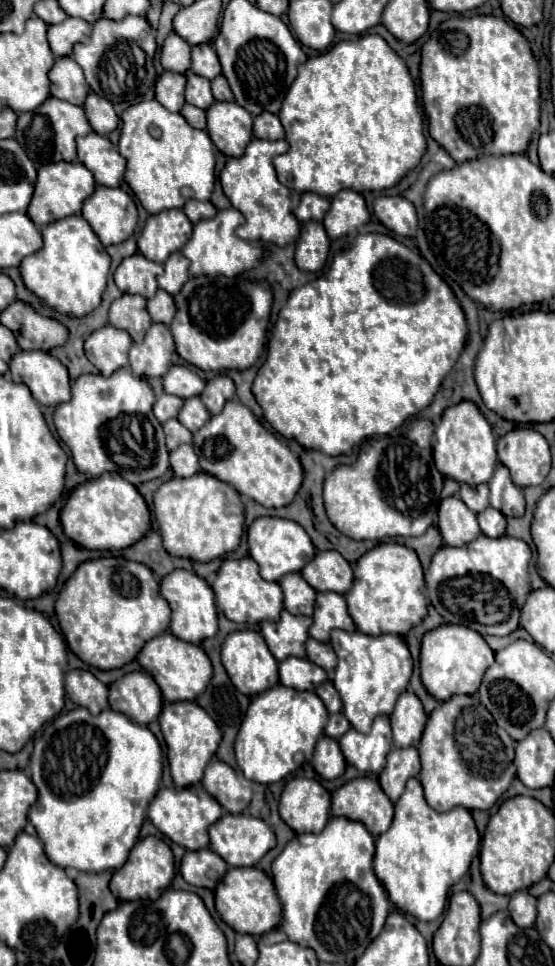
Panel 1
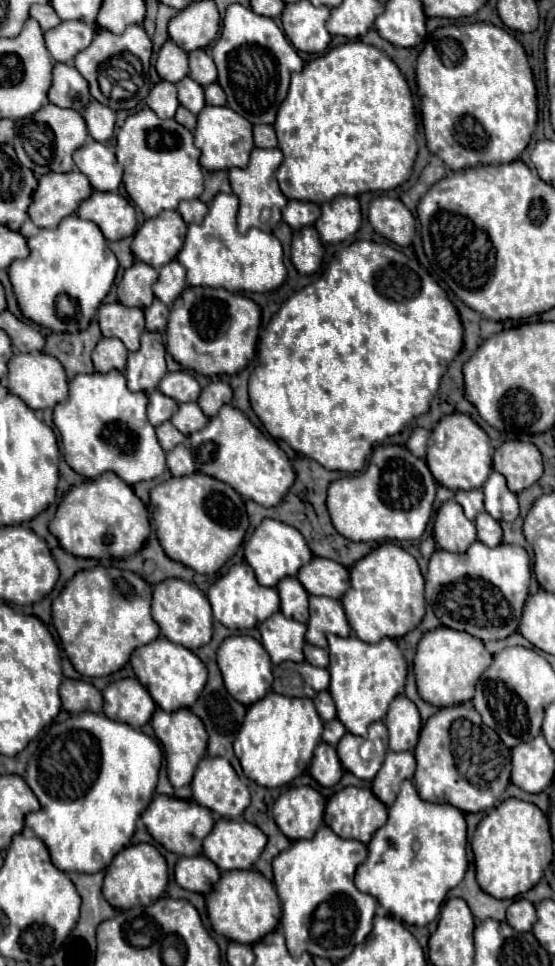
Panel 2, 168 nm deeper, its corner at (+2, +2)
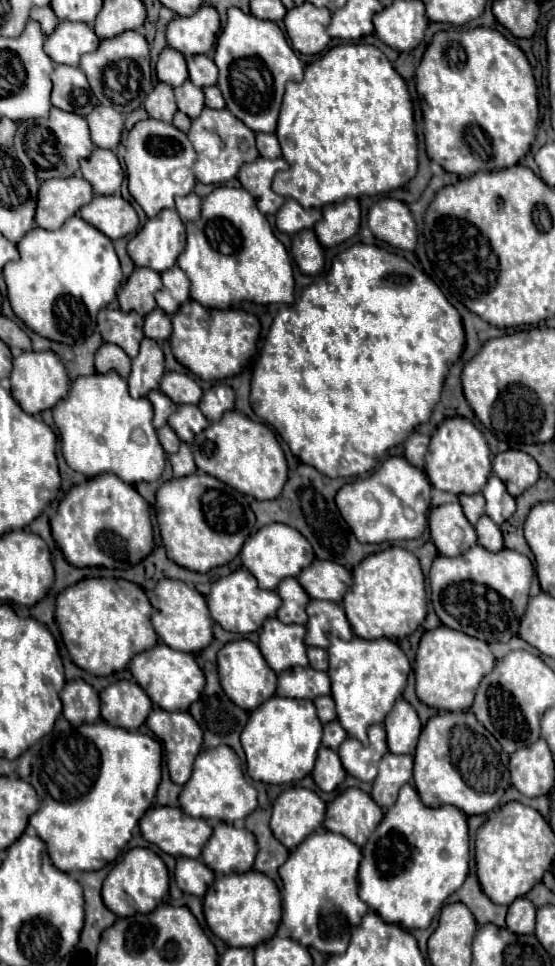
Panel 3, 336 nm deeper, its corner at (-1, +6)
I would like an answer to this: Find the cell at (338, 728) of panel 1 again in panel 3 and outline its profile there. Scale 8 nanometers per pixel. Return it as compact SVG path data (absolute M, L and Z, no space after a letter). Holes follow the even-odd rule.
M333 721L333 723L327 723L325 727L325 733L323 733L323 747L333 747L333 751L337 751L337 747L345 741L347 733L345 729L339 725L339 721Z

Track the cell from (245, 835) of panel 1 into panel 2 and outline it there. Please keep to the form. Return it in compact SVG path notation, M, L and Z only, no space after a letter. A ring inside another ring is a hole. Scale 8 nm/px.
M218 819L202 847L204 855L214 861L220 871L252 869L262 847L266 847L266 835L262 835L254 823Z

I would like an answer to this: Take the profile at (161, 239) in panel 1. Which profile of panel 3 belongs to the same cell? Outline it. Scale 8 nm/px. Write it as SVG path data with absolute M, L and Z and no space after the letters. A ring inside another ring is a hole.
M165 209L149 219L129 241L127 253L135 267L149 267L157 273L173 267L185 249L185 225L175 209Z

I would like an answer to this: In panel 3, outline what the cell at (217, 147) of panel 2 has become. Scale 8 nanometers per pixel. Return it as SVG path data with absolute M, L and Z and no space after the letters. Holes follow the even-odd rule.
M203 109L203 113L193 119L193 125L189 129L189 139L197 151L197 163L193 167L193 173L197 181L205 185L215 185L215 183L227 183L233 177L237 177L239 167L243 163L251 163L253 159L259 157L257 147L255 147L255 133L247 129L241 121L237 121L227 109L215 111L215 109Z

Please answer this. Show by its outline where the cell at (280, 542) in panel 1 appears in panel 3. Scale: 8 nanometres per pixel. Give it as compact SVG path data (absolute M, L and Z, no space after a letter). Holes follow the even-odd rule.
M273 523L259 529L245 541L241 549L243 567L257 579L261 589L275 589L281 579L297 577L305 567L309 567L309 563L313 563L313 559L315 555L309 547L309 541L297 529L283 523Z

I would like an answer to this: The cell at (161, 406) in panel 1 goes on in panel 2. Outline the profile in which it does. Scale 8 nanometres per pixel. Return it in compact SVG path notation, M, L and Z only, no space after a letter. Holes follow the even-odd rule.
M154 391L148 403L148 419L154 427L158 427L160 423L168 421L176 409L178 409L178 403L174 403L174 399L162 395L160 391Z

